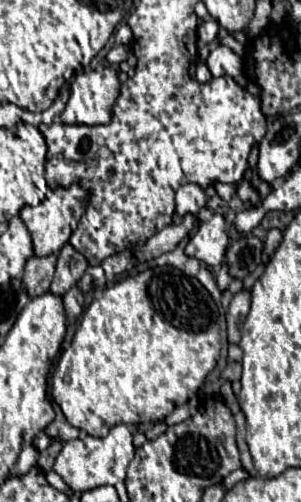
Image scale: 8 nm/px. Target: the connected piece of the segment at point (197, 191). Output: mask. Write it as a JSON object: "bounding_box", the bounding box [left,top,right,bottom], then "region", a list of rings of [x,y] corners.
{"bounding_box":[177,184,207,216],"region":[[[183,184],[177,190],[177,214],[187,216],[187,214],[201,214],[207,208],[207,196],[205,190],[197,184]]]}

